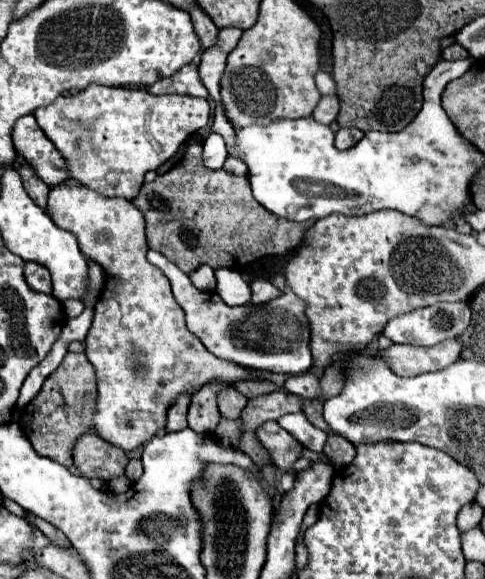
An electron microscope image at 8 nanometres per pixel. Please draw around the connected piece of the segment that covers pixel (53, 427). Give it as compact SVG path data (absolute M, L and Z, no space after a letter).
M68 352L62 364L46 378L38 396L22 410L20 424L40 456L72 466L72 446L86 430L92 428L92 414L96 408L96 378L94 366L84 352Z

